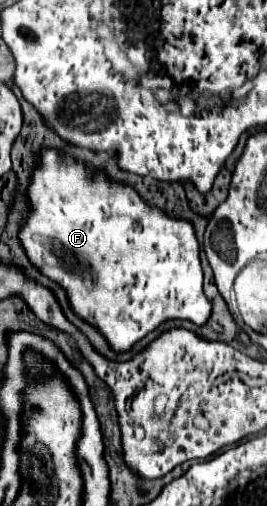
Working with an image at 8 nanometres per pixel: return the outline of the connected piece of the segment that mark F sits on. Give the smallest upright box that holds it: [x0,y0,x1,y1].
[19,149,211,351]

